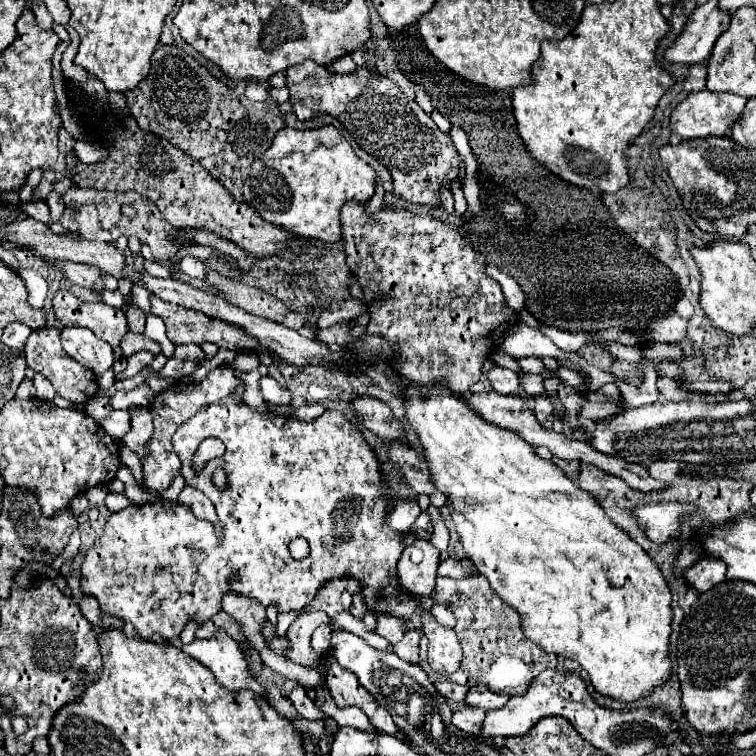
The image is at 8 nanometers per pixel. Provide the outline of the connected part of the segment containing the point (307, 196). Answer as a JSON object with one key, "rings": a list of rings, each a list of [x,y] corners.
{"rings":[[[332,124],[314,128],[314,130],[296,130],[296,128],[282,128],[276,132],[270,148],[266,150],[264,158],[252,164],[252,174],[244,184],[244,200],[252,206],[266,222],[272,222],[292,234],[298,234],[308,240],[320,240],[326,244],[340,240],[340,208],[348,200],[368,202],[374,194],[376,186],[376,172],[364,160],[360,160],[354,148],[344,140],[338,128]]]}

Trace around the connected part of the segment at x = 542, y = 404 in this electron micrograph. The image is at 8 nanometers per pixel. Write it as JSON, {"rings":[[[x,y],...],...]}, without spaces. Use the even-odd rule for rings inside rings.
{"rings":[[[536,398],[536,404],[534,404],[534,414],[538,418],[538,422],[544,426],[544,428],[552,428],[554,424],[554,414],[552,414],[552,402],[548,398]]]}

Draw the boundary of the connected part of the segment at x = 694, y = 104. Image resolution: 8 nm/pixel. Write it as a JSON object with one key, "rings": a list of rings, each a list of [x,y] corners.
{"rings":[[[708,90],[692,92],[686,100],[682,100],[670,116],[670,132],[678,134],[682,140],[692,140],[692,138],[708,138],[708,136],[726,136],[732,122],[736,122],[742,114],[746,100],[736,96],[736,94],[716,94]]]}

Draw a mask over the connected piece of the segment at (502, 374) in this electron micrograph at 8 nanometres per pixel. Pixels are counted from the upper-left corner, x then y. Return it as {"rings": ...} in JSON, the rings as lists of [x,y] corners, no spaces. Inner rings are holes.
{"rings":[[[494,366],[486,376],[490,380],[492,390],[496,390],[498,394],[514,394],[518,390],[518,376],[512,370]]]}

